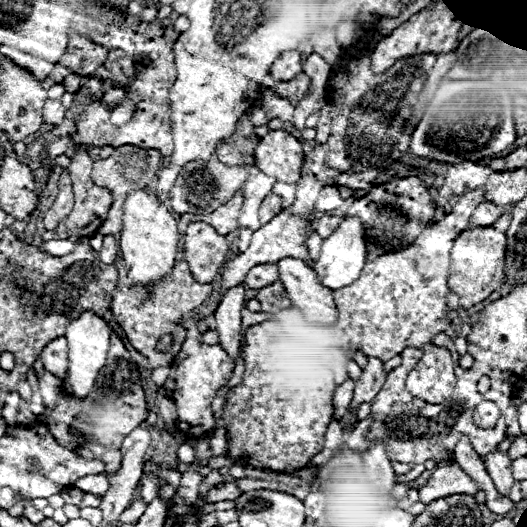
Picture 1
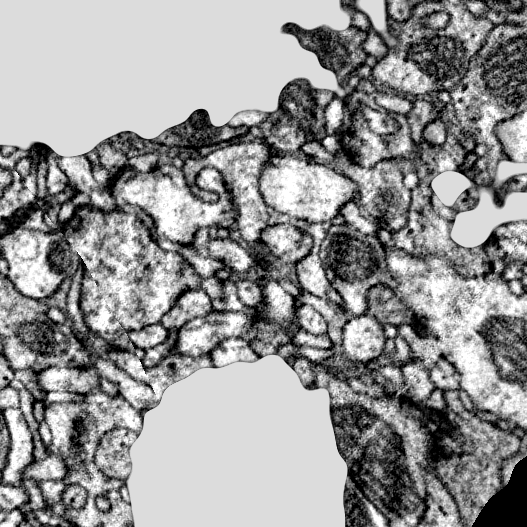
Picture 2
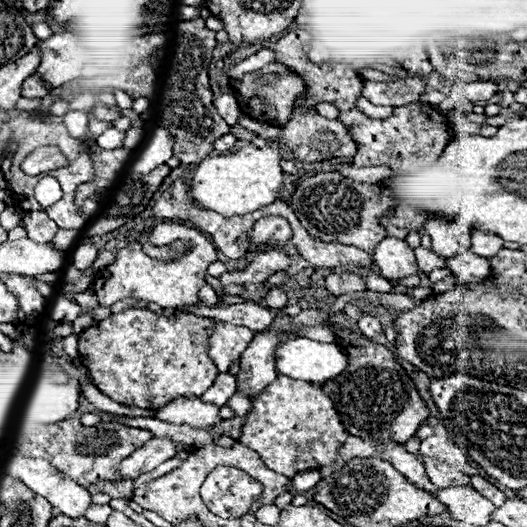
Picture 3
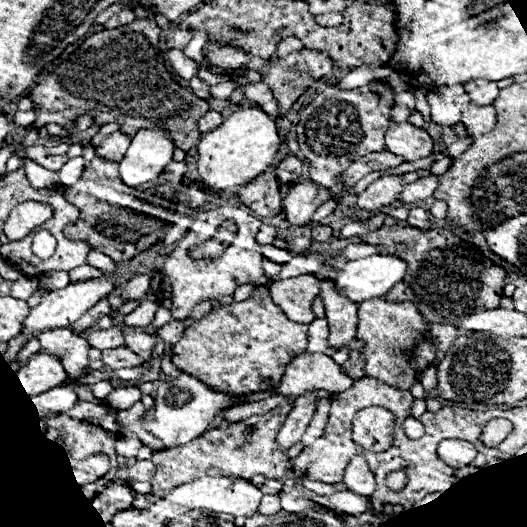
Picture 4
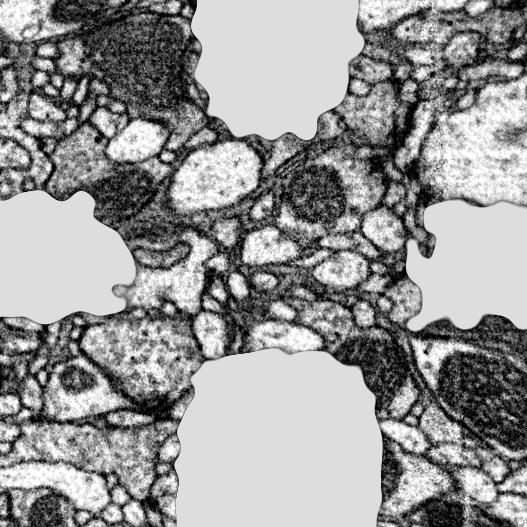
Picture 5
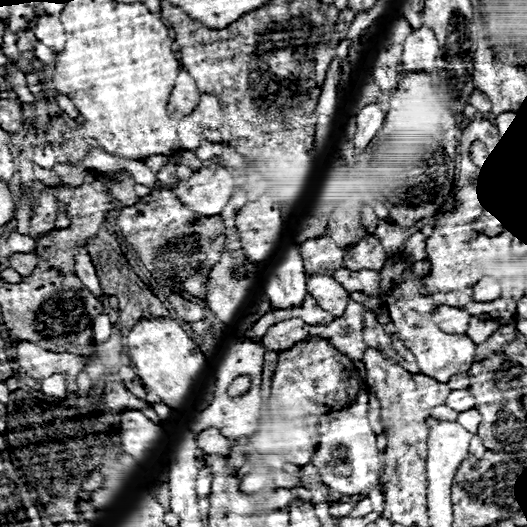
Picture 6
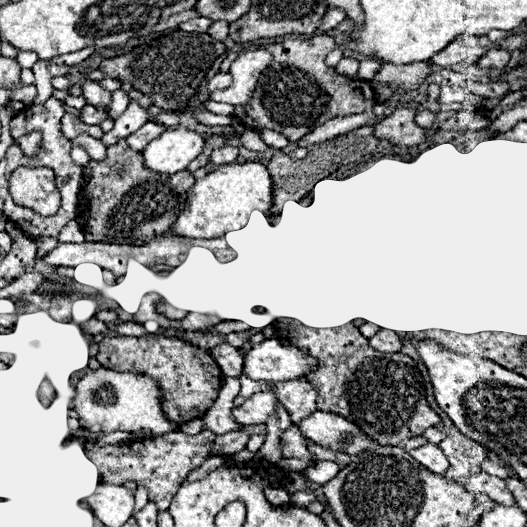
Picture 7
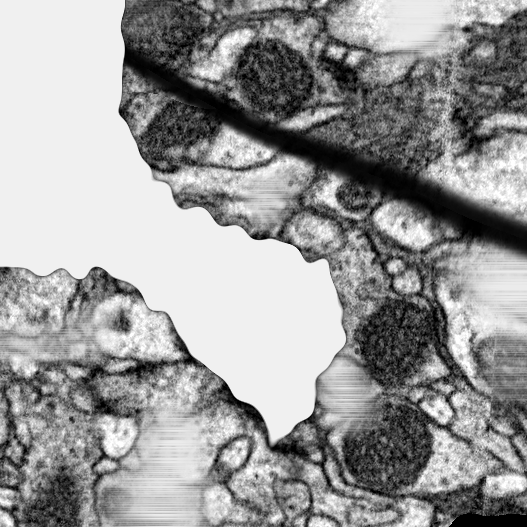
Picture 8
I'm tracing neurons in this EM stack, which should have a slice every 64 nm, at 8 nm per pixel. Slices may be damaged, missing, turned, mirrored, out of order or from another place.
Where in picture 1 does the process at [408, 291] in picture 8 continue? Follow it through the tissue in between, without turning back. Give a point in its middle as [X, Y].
[329, 199]

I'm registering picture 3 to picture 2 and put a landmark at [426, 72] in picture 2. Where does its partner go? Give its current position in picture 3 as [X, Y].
[272, 12]

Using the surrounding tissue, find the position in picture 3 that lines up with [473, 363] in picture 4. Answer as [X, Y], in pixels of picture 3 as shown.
[355, 482]

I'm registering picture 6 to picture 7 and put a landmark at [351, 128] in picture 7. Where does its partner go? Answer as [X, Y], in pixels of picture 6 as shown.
[87, 255]

